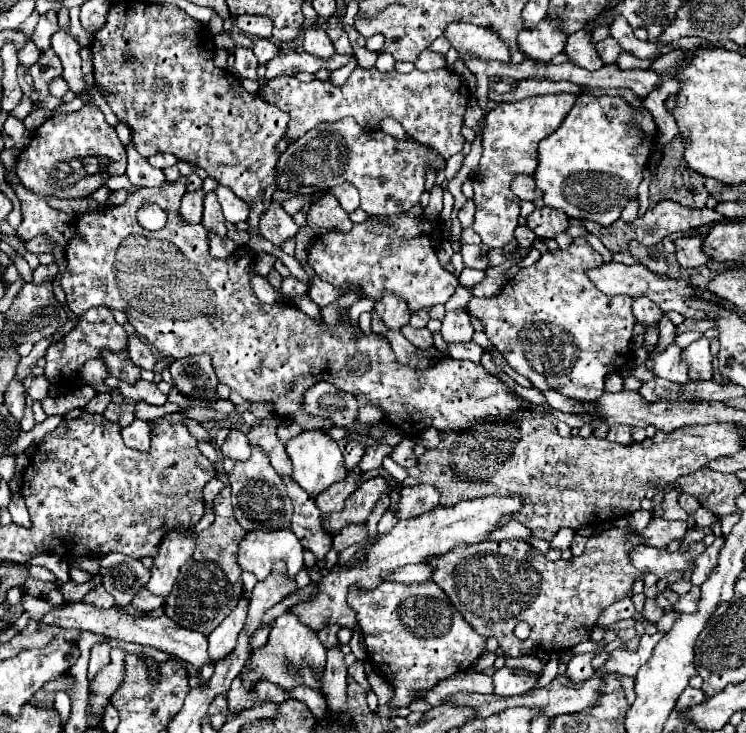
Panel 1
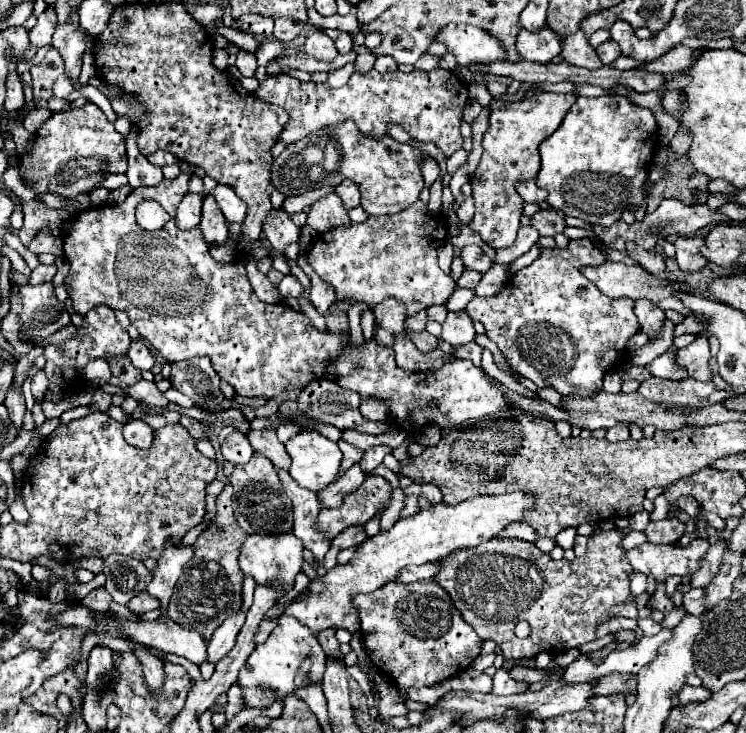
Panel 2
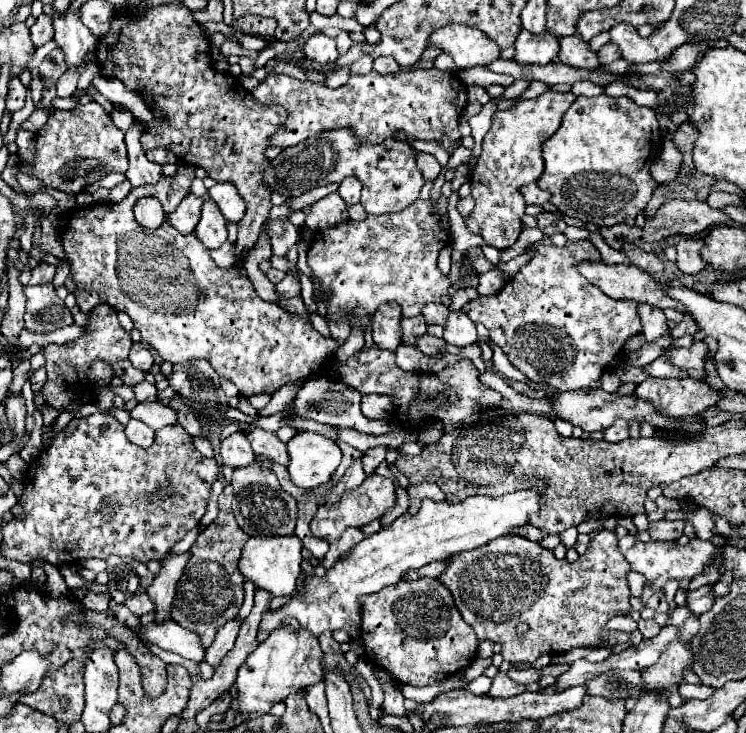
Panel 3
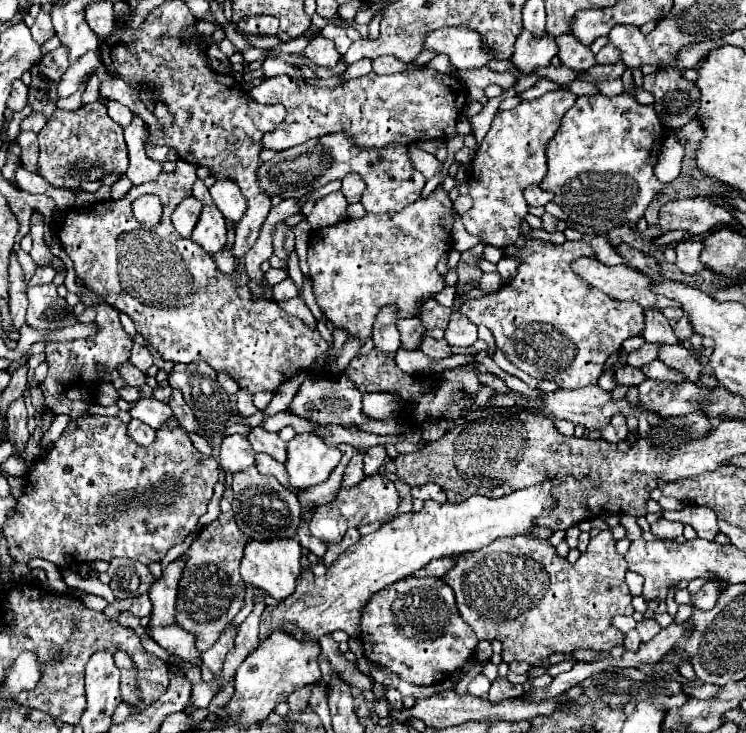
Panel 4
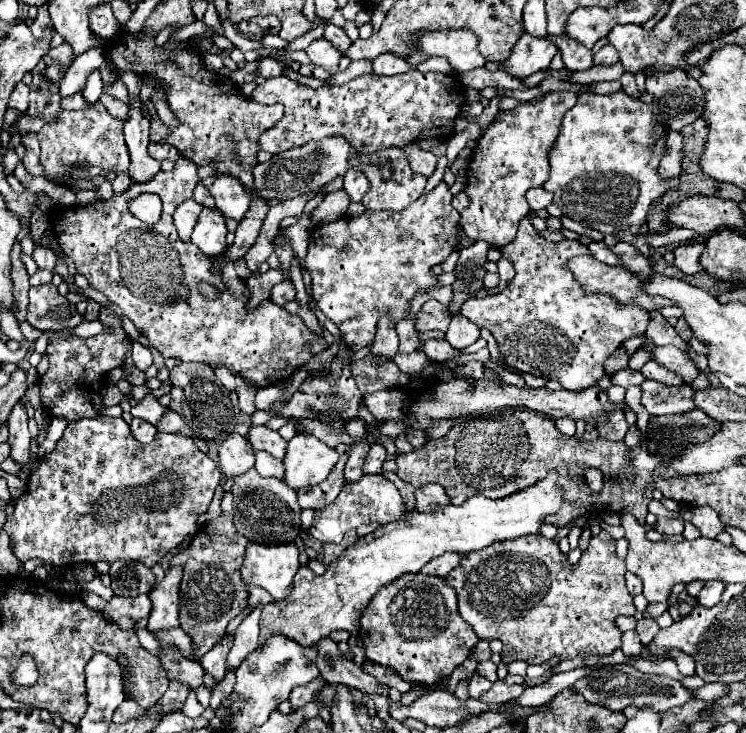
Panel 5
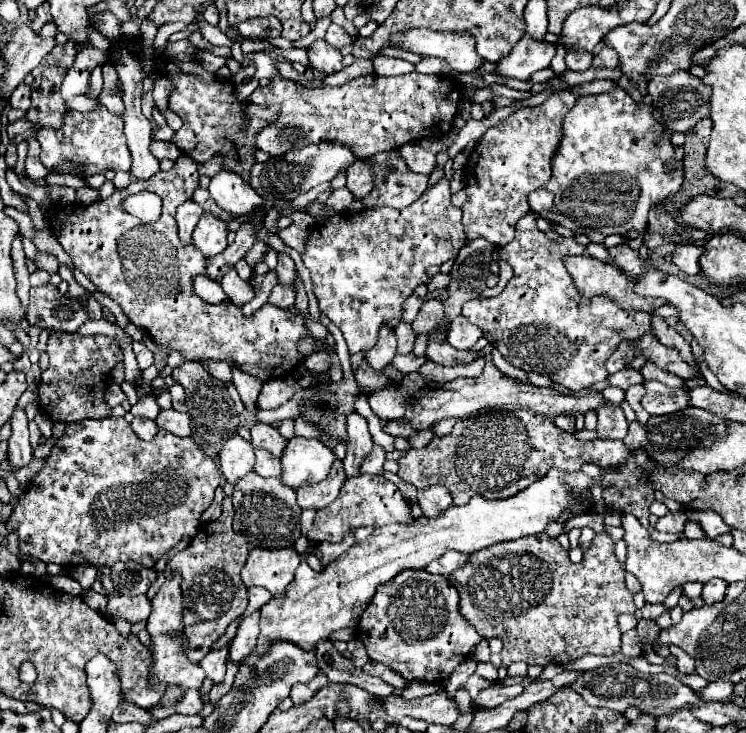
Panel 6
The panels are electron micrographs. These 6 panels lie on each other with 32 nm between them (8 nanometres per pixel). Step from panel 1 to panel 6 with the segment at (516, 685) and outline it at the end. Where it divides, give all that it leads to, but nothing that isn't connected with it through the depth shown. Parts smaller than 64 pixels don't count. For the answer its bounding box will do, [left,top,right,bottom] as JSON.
[476,682,524,708]

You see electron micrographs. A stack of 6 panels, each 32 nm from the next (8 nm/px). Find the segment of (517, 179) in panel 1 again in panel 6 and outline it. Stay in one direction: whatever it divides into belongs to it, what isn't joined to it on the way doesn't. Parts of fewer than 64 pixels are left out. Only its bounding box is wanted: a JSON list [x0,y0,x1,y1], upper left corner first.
[528,188,554,212]

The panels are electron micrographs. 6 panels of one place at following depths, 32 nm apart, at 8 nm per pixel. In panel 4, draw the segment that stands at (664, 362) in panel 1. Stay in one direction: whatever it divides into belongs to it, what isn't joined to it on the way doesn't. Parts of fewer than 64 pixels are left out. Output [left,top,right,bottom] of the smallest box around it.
[642,360,682,380]

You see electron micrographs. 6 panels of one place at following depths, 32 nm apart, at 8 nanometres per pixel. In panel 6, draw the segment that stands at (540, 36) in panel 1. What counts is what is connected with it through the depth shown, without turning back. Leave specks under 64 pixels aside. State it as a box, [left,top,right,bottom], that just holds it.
[498,34,556,80]

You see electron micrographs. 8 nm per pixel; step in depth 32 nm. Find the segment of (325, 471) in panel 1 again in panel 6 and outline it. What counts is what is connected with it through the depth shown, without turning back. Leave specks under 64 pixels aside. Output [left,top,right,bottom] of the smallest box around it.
[282,436,336,488]

